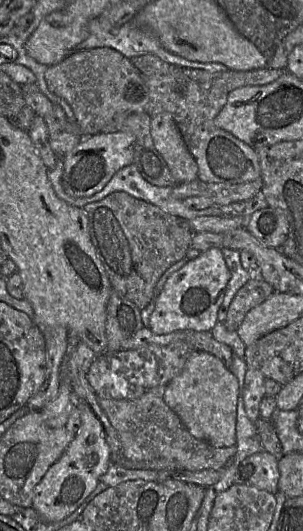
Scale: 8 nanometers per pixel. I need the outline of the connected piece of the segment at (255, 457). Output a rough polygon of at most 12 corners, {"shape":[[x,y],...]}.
{"shape":[[268,452],[238,464],[234,484],[278,492],[278,460]]}

